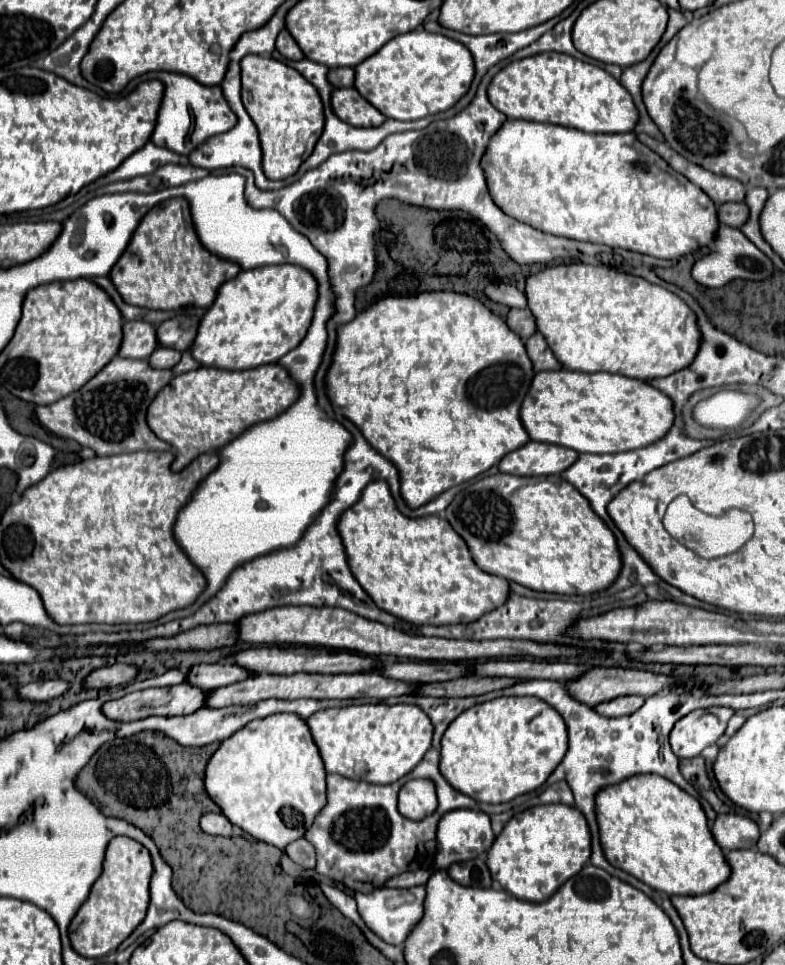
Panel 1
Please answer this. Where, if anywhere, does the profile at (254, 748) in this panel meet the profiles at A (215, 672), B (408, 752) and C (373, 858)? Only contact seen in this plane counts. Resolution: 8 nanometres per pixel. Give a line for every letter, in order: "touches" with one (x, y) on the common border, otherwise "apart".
A: apart
B: touches (316, 746)
C: touches (323, 805)

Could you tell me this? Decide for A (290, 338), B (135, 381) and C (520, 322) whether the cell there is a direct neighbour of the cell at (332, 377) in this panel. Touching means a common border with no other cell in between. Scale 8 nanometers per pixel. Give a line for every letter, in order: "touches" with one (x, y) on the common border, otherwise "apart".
A: apart
B: apart
C: touches (513, 331)

